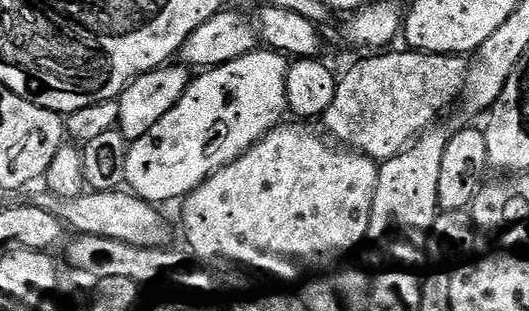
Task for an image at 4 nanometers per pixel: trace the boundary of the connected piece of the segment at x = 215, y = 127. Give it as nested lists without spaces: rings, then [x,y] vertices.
[[[254,49],[248,51],[243,57],[239,57],[235,61],[231,61],[227,66],[211,67],[200,72],[201,75],[192,80],[189,88],[183,93],[183,97],[170,109],[164,117],[155,125],[151,125],[151,129],[147,129],[147,133],[143,133],[143,137],[134,140],[126,150],[125,161],[123,167],[124,184],[128,190],[137,196],[137,198],[144,200],[146,203],[154,205],[162,205],[161,203],[169,203],[172,199],[176,201],[184,200],[185,196],[192,192],[199,186],[200,183],[205,182],[210,175],[219,167],[225,167],[231,161],[238,159],[247,148],[253,146],[254,143],[260,141],[264,135],[272,131],[274,127],[282,122],[281,114],[286,114],[287,104],[285,101],[285,78],[289,72],[290,60],[282,55],[280,51],[272,49]]]

